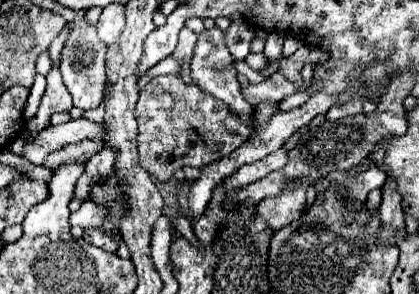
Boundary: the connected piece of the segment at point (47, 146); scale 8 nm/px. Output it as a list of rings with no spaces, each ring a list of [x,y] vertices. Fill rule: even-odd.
[[[85,117],[75,119],[75,121],[71,119],[69,123],[63,123],[63,125],[51,125],[45,131],[41,131],[35,141],[27,141],[23,157],[27,157],[35,165],[43,165],[47,155],[59,151],[61,147],[79,143],[83,139],[105,141],[107,133],[109,131],[107,131],[105,123],[95,123]]]

